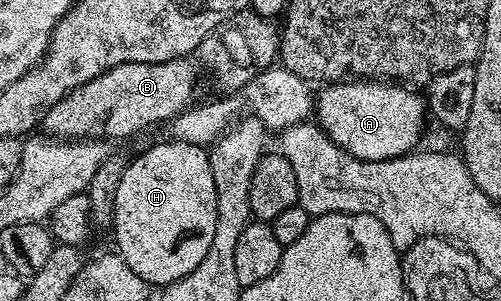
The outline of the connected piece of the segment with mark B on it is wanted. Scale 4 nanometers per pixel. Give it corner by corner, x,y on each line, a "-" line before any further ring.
188,57
161,63
114,65
114,69
94,77
94,81
78,85
78,89
51,107
44,114
43,130
58,139
128,139
155,123
175,119
193,106
196,71
197,64

